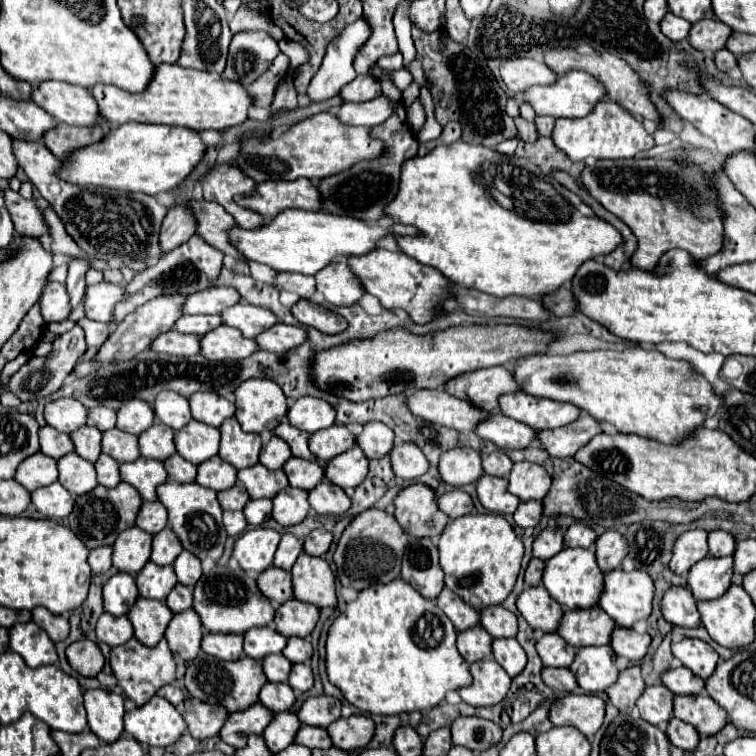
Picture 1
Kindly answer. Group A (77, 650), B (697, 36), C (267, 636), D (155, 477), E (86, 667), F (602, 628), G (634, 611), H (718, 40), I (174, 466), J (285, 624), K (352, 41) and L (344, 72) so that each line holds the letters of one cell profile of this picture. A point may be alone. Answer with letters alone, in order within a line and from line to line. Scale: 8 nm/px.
A E
B H
C
D
F
G
I
J
K L

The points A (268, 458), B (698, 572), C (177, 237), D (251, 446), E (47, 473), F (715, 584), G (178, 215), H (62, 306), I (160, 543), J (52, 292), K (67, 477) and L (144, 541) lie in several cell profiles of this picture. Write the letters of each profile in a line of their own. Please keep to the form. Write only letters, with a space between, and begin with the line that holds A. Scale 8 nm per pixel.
A
B F
C G
D
E
H J
I
K
L

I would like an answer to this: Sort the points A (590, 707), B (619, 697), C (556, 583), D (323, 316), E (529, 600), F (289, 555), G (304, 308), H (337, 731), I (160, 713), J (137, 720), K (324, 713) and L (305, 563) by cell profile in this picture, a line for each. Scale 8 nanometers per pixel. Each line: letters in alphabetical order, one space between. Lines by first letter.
A
B
C
D G
E
F
H
I J
K
L

